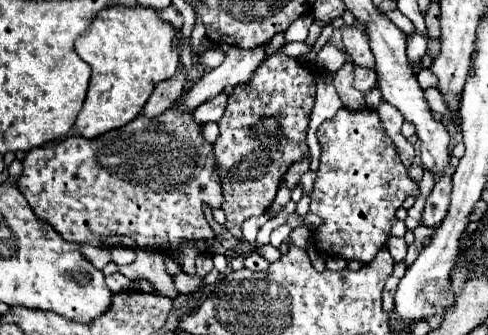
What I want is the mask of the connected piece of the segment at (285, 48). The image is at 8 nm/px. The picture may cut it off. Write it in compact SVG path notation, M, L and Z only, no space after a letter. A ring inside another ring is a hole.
M287 42L287 44L281 46L281 52L283 52L283 54L289 54L289 56L293 56L293 58L305 56L309 50L311 50L311 46L307 46L305 42Z

